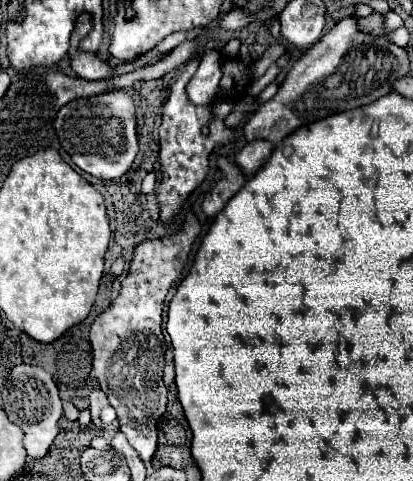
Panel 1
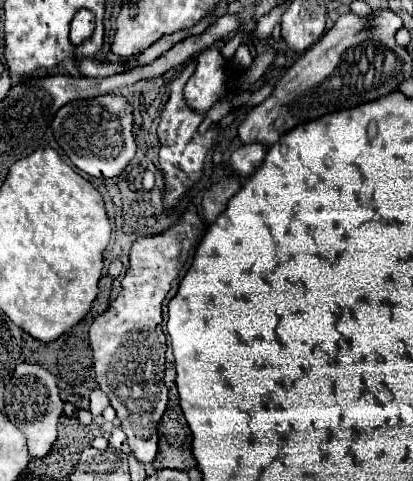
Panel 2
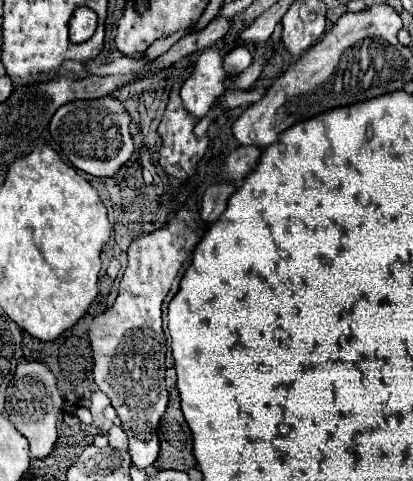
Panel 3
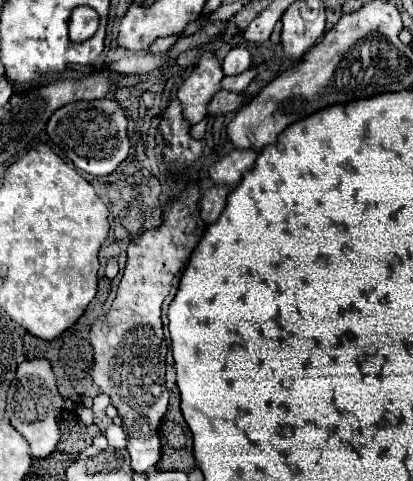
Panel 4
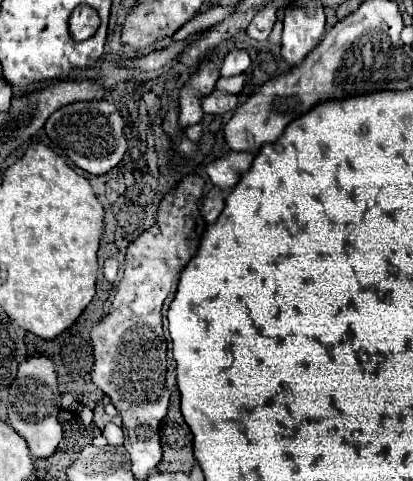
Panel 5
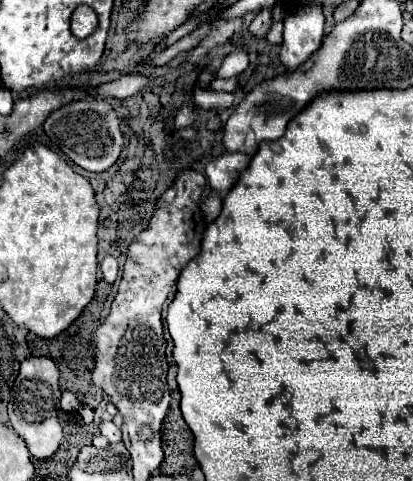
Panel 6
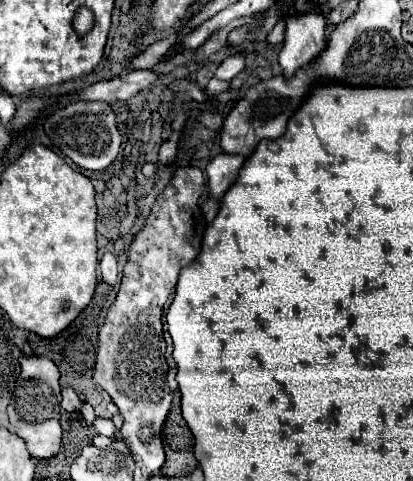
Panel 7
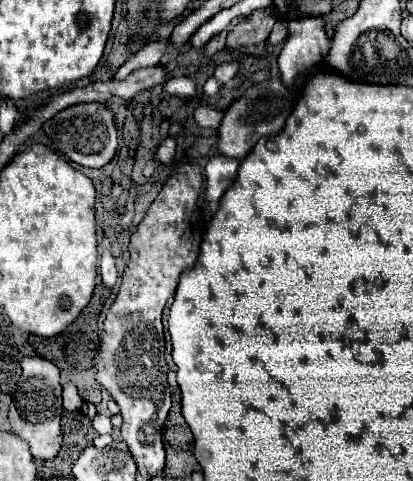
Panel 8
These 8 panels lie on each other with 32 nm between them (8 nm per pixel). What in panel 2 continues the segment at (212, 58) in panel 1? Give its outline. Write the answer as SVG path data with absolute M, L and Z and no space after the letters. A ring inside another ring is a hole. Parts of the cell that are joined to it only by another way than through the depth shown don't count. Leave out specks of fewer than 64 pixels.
M212 46L200 52L196 58L196 70L184 86L186 104L198 114L206 114L210 106L226 94L224 78L224 56L220 50Z

